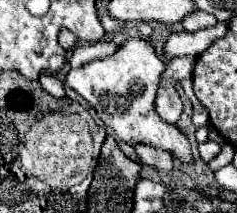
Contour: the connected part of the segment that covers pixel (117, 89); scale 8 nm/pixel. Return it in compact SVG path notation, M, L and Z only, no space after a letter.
M127 39L113 57L91 61L71 69L65 77L65 85L75 89L97 111L103 123L111 127L117 137L121 137L121 141L129 145L143 143L169 151L177 161L189 165L195 159L187 137L179 133L175 125L165 123L159 115L155 115L153 109L161 73L163 73L163 59L155 53L151 43L145 39Z

